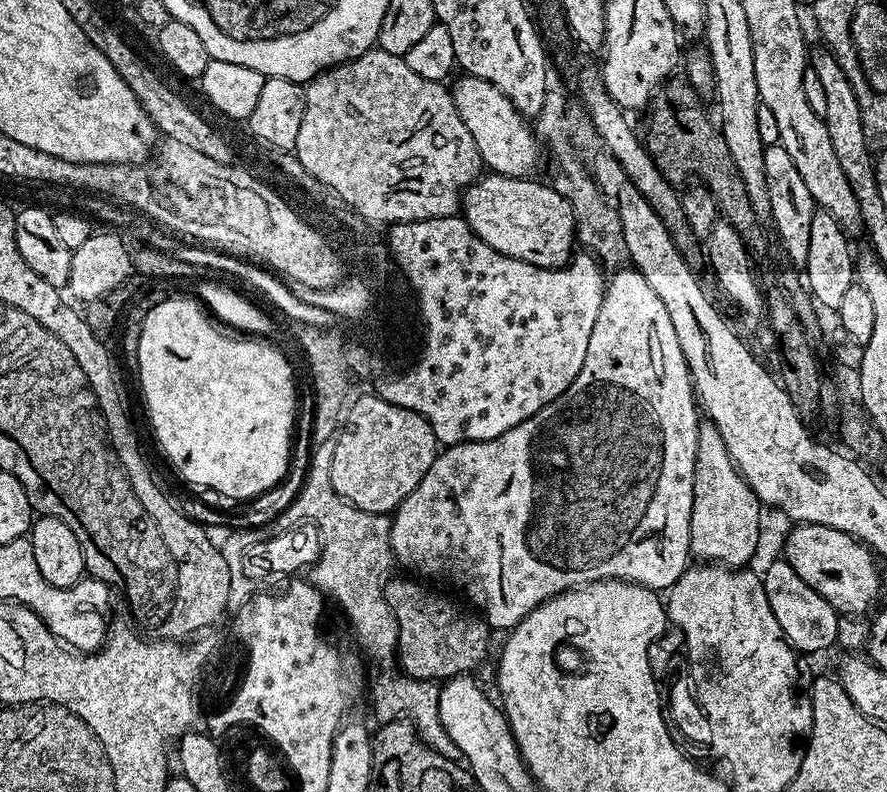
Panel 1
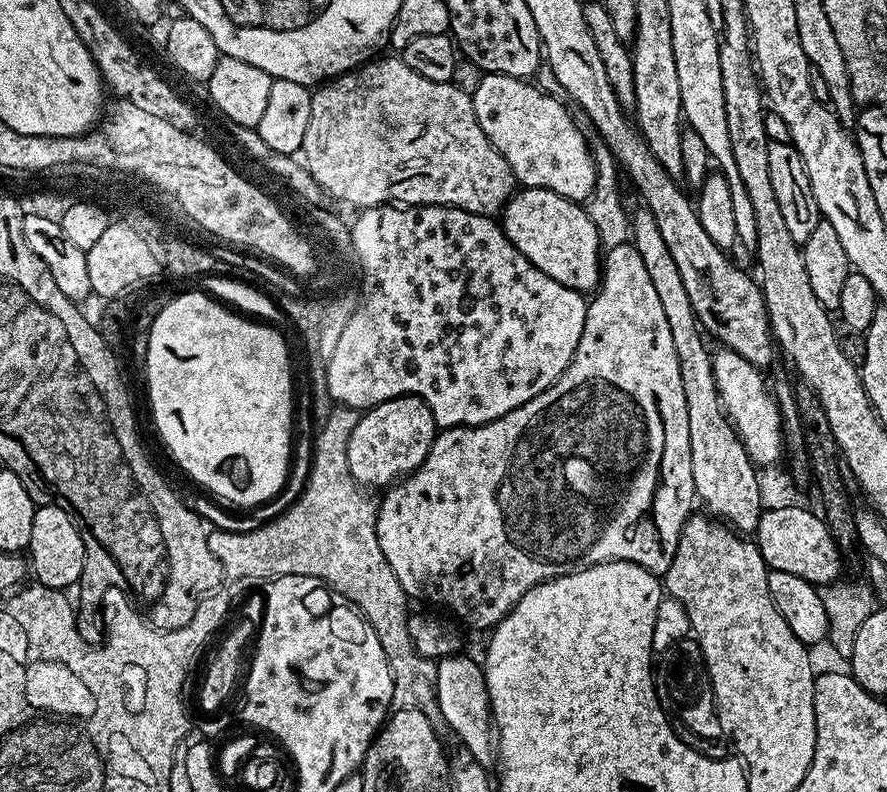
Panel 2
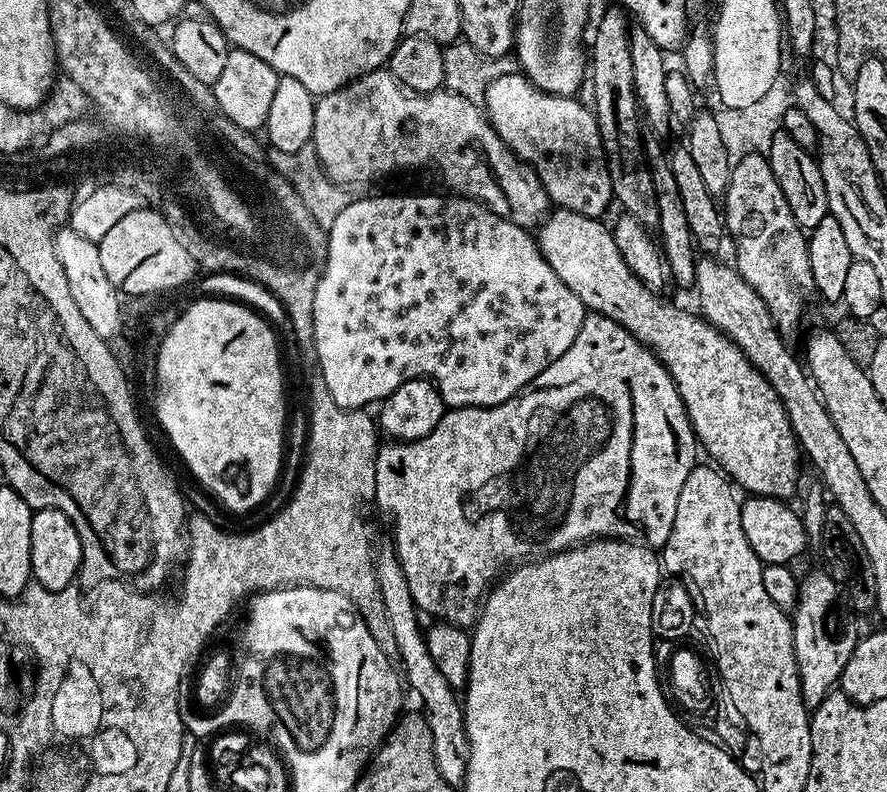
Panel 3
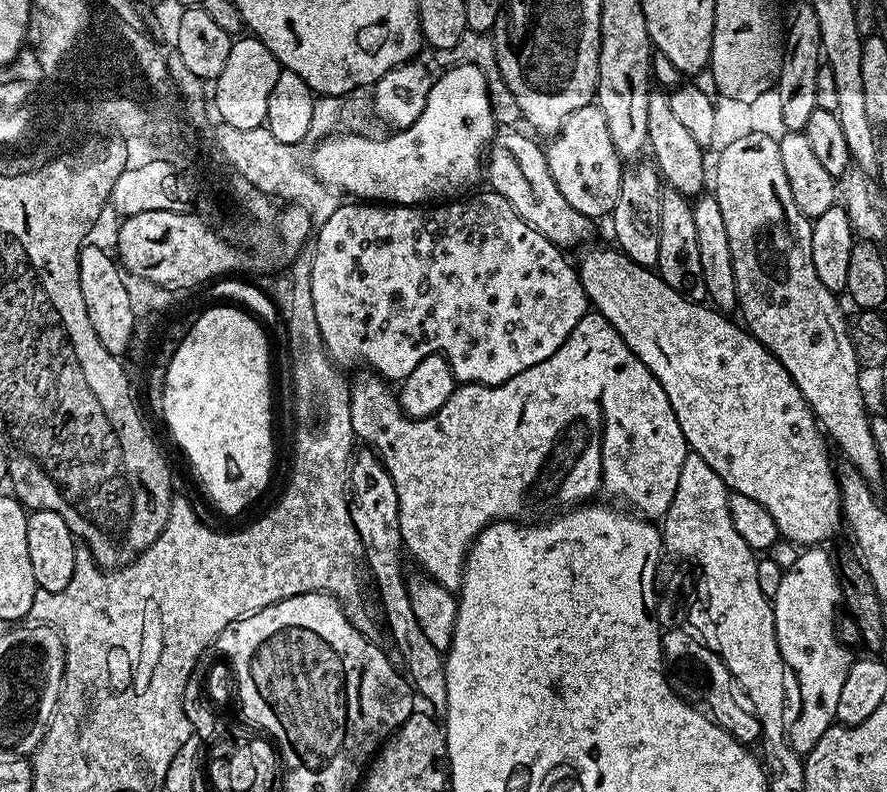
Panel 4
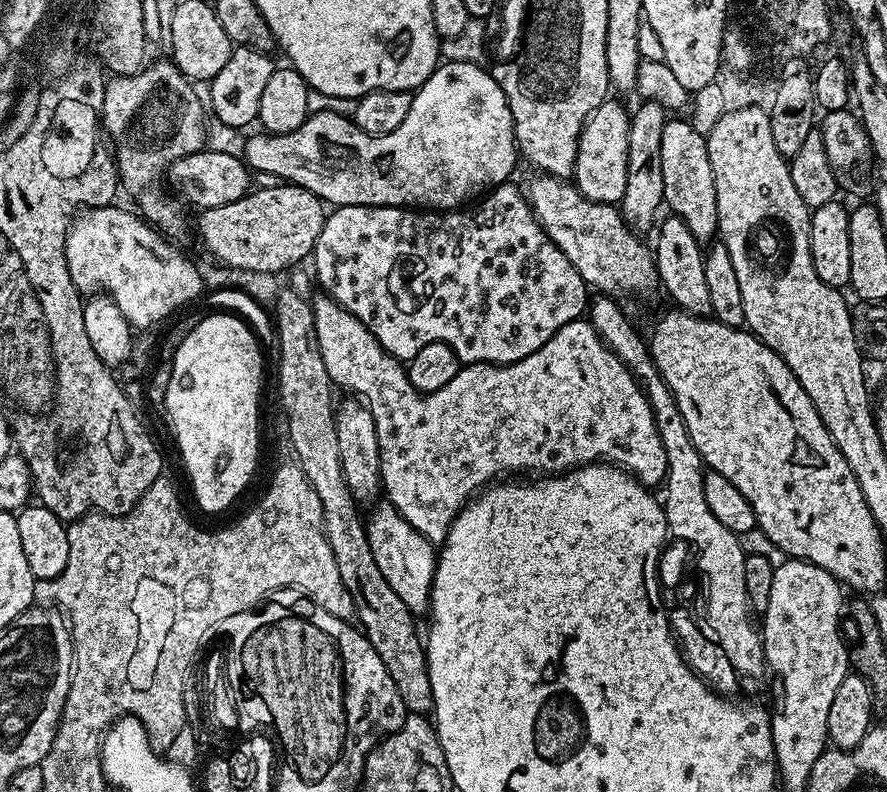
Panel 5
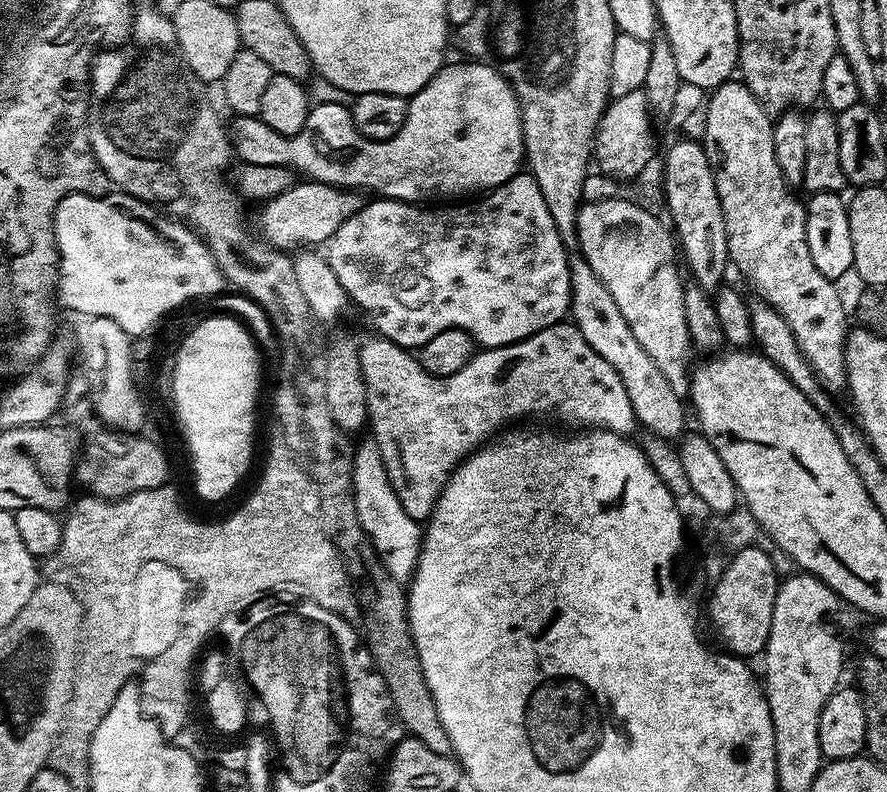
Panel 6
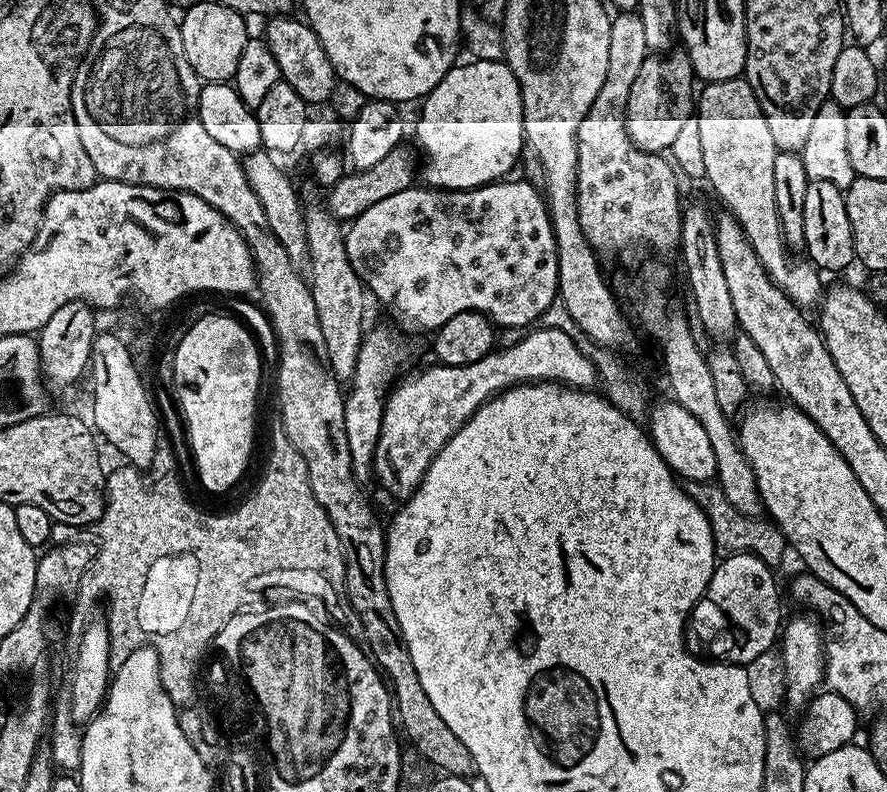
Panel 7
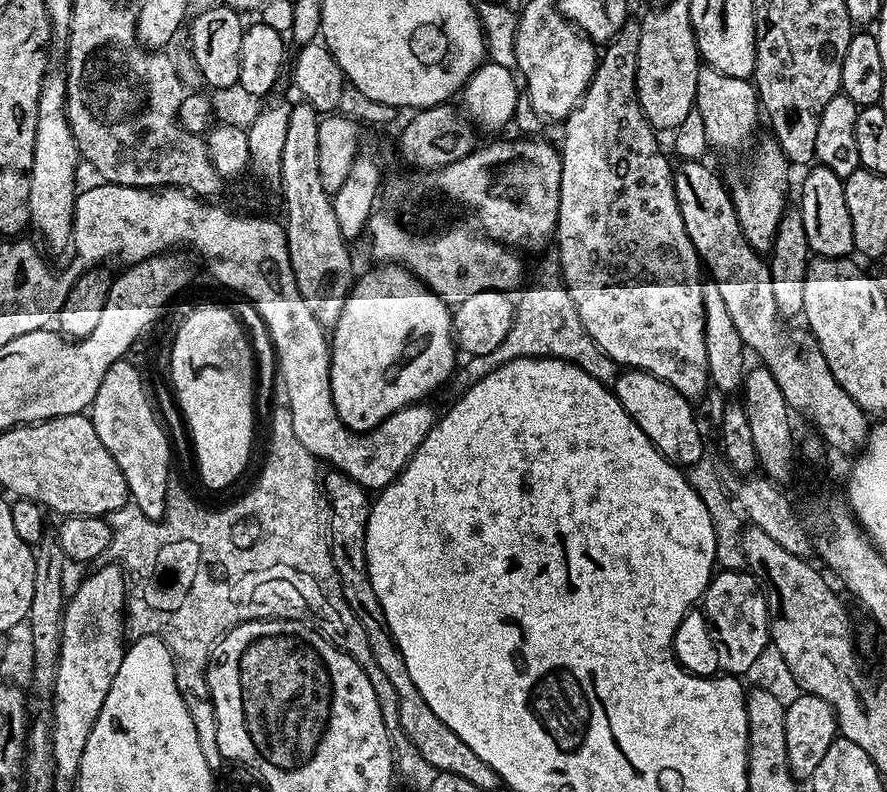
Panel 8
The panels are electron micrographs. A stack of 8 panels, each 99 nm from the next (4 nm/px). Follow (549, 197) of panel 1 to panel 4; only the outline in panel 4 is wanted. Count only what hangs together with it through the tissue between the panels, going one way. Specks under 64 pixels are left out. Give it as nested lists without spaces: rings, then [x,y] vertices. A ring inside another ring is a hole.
[[[611,247],[592,248],[581,258],[580,264],[578,263],[584,293],[588,296],[591,307],[599,315],[604,316],[610,322],[610,326],[614,326],[614,330],[618,330],[618,334],[626,342],[626,346],[630,346],[630,350],[644,363],[646,370],[650,370],[650,374],[654,374],[654,378],[658,378],[662,390],[666,390],[666,398],[670,398],[670,406],[678,418],[678,426],[682,426],[682,434],[686,438],[689,449],[695,455],[700,456],[702,462],[706,462],[706,466],[710,466],[710,470],[718,473],[722,482],[728,485],[732,492],[741,492],[746,494],[746,498],[754,498],[754,502],[758,502],[758,506],[762,506],[770,514],[770,518],[774,518],[776,531],[783,539],[797,546],[823,545],[826,542],[823,540],[830,539],[839,528],[842,528],[838,472],[835,467],[832,469],[832,460],[828,457],[829,445],[826,443],[826,437],[820,425],[816,423],[816,415],[813,414],[806,398],[802,398],[798,386],[790,378],[790,374],[782,366],[782,362],[778,362],[774,353],[762,347],[747,327],[741,326],[739,323],[736,325],[732,318],[723,312],[716,311],[707,303],[688,299],[685,293],[666,286],[666,282],[660,277],[659,272],[643,268],[641,264],[634,262],[624,252],[621,252],[619,247]]]

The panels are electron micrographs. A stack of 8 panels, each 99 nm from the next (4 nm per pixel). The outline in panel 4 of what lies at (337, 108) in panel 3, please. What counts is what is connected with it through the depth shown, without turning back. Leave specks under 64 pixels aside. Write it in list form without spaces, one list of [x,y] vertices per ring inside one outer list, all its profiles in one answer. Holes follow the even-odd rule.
[[[512,132],[509,136],[497,135],[490,145],[486,176],[492,179],[491,187],[495,192],[506,197],[527,224],[534,226],[552,244],[568,250],[568,247],[587,238],[588,228],[592,224],[591,217],[579,214],[566,201],[550,174],[547,155],[542,154],[541,149],[539,152],[535,142],[531,140],[533,137],[528,136],[523,136],[520,132]]]

